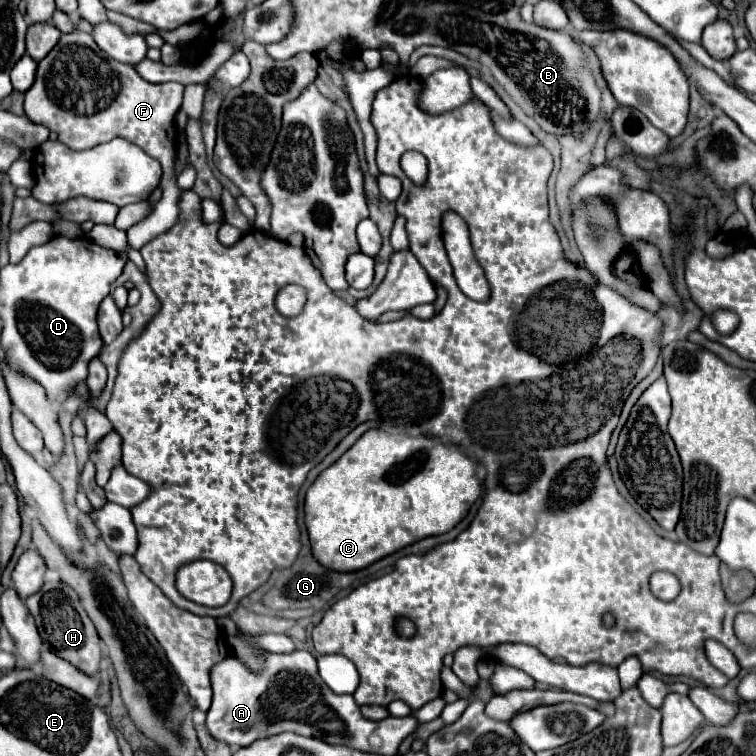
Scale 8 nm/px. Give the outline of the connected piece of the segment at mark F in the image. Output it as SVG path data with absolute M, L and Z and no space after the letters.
M82 31L62 35L58 45L38 63L36 81L24 93L26 117L56 131L58 139L74 151L96 147L114 137L124 137L160 161L164 171L160 181L162 197L148 217L128 229L128 243L134 249L140 249L154 237L172 229L180 215L178 203L184 191L176 183L174 159L180 135L174 115L182 105L182 93L182 83L154 85L144 81L132 65L108 57L98 49L92 35Z

